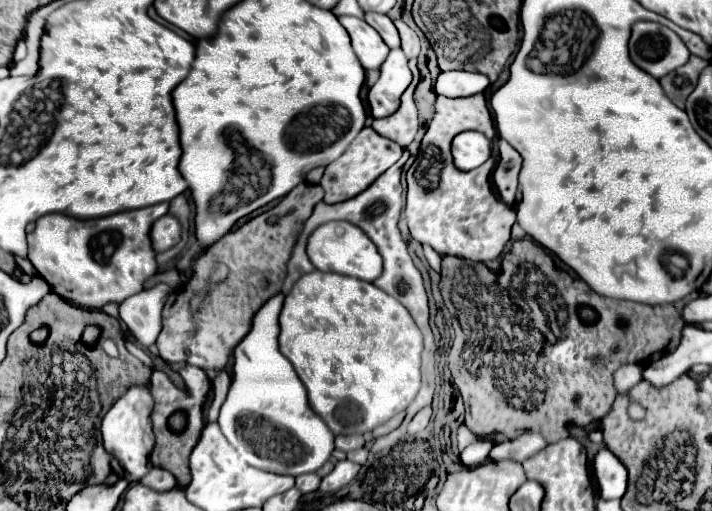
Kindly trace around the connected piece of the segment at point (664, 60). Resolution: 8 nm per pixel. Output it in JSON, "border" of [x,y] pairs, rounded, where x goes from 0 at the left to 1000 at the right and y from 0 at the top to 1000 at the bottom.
{"border":[[[893,43],[885,74],[885,114],[896,133],[930,153],[969,114],[969,98],[941,55],[921,43]]]}

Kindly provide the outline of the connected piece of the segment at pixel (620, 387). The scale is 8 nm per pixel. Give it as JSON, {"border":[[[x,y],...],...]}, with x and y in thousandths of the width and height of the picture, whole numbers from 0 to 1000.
{"border":[[[876,712],[862,732],[862,751],[865,751],[868,771],[879,771],[899,744],[902,744],[902,716],[899,712]]]}

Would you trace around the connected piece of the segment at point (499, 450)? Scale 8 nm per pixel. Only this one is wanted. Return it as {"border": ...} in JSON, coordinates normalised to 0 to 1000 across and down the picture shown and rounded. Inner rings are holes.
{"border":[[[736,845],[733,853],[722,857],[722,861],[708,861],[702,869],[694,873],[688,896],[694,900],[728,900],[728,904],[736,904],[739,896],[750,892],[756,881],[761,881],[767,873],[767,861],[758,853],[758,849],[744,849],[744,845]]]}

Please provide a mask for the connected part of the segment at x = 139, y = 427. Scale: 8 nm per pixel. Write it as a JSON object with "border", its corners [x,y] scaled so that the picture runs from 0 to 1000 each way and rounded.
{"border":[[[191,751],[183,755],[180,767],[163,783],[163,791],[152,802],[152,810],[143,822],[146,877],[171,908],[171,916],[180,924],[183,943],[199,939],[199,932],[205,932],[205,924],[211,920],[208,912],[211,849],[216,849],[211,830],[213,806],[216,806],[216,779],[211,767],[211,751]]]}

